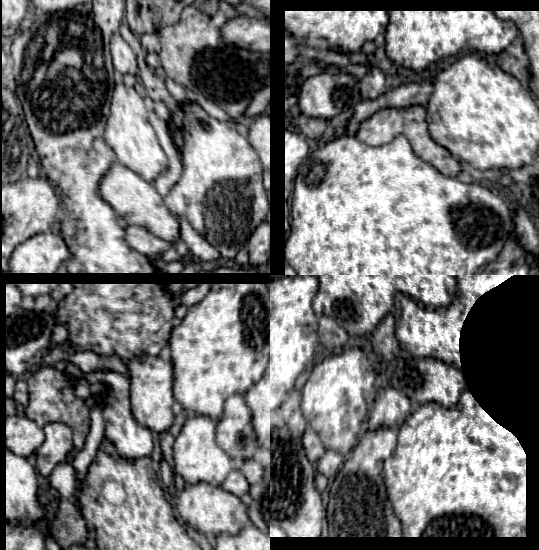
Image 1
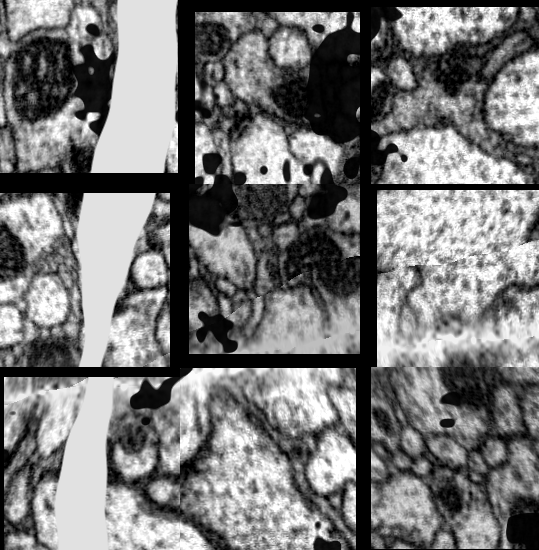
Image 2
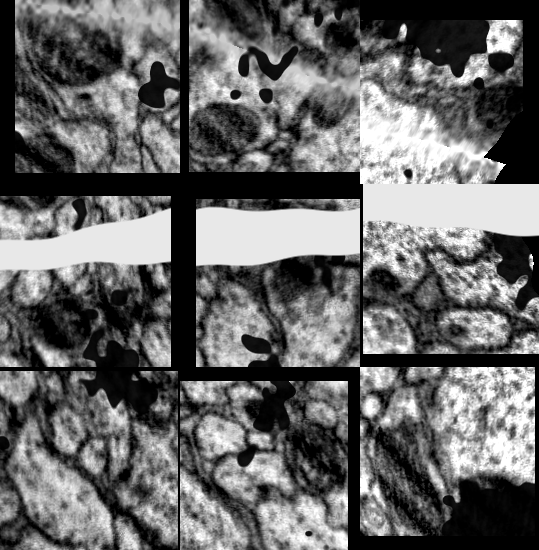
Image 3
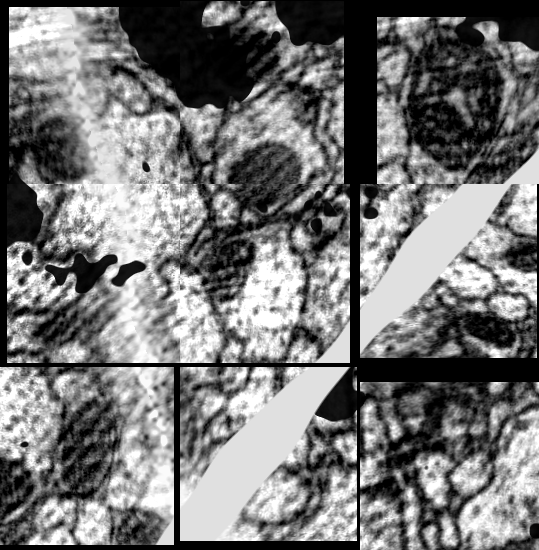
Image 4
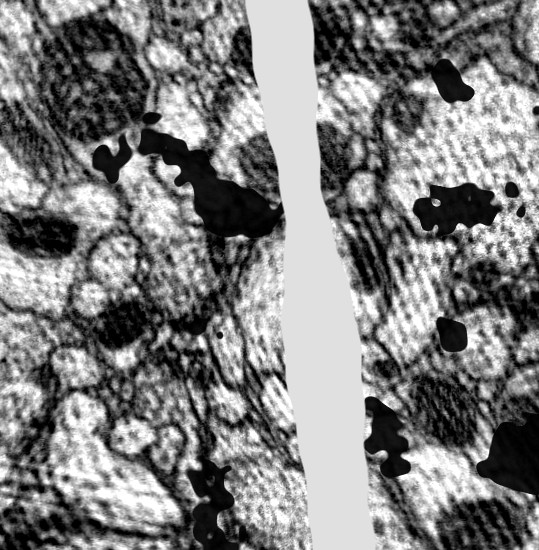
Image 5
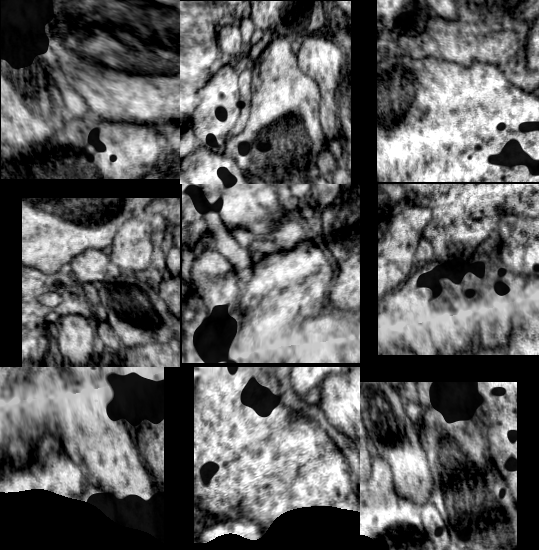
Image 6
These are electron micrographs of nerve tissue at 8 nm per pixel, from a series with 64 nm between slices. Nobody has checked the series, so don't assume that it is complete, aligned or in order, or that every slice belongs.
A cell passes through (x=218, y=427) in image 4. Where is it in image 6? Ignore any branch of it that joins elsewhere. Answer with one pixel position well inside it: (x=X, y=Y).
(x=355, y=357)

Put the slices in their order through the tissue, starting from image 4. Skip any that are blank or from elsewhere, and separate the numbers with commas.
4, 1, 5, 3, 6, 2

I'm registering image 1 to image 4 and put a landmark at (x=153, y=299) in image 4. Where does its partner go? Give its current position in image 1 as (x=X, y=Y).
(x=322, y=316)

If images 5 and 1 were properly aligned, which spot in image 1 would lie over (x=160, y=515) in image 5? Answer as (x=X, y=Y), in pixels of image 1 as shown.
(x=33, y=508)

